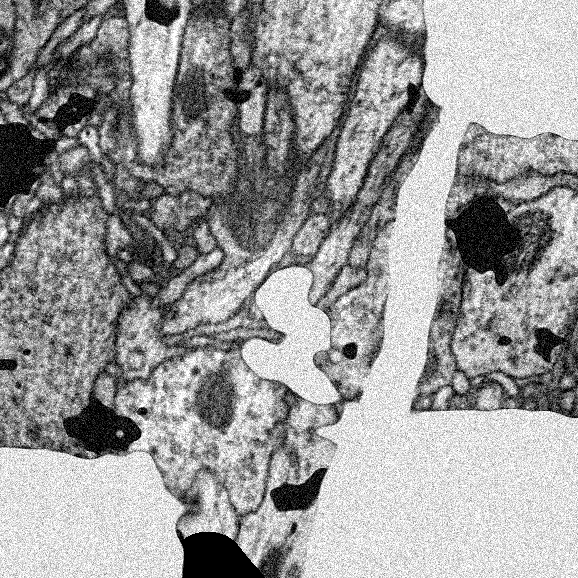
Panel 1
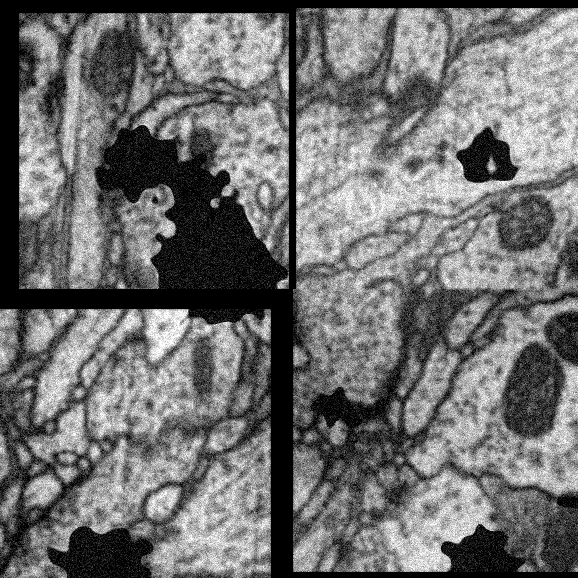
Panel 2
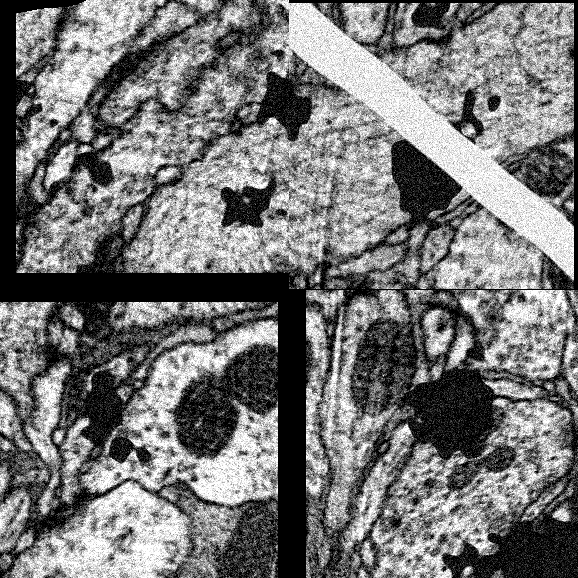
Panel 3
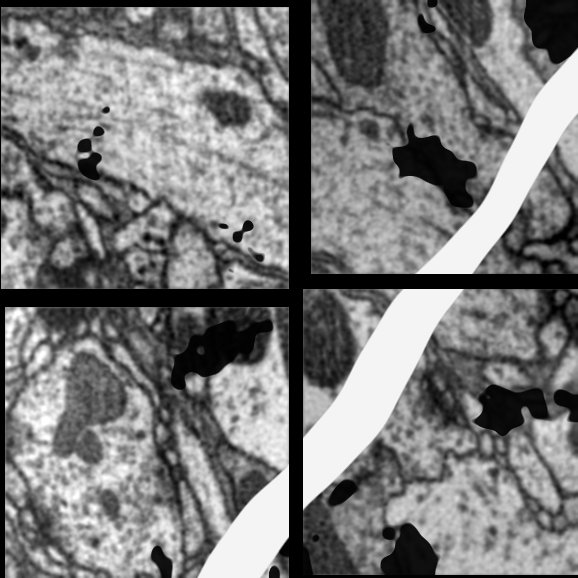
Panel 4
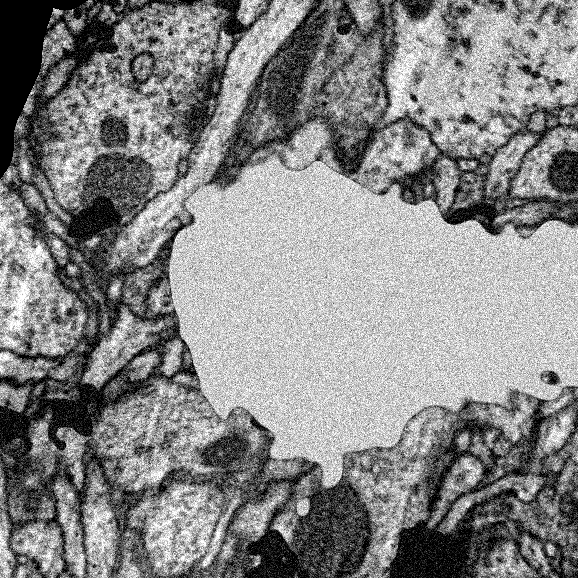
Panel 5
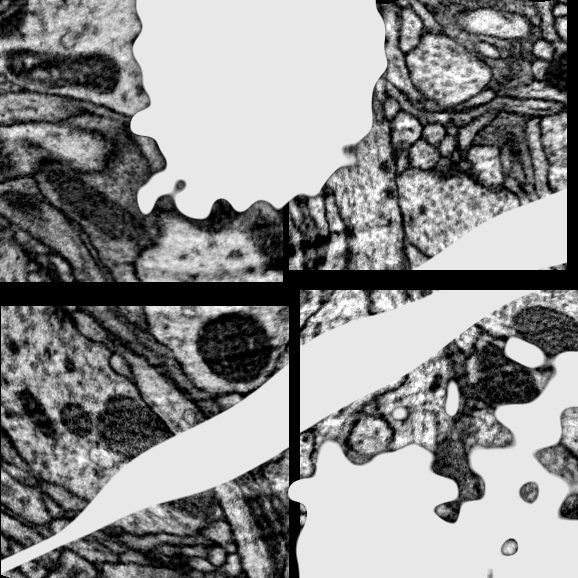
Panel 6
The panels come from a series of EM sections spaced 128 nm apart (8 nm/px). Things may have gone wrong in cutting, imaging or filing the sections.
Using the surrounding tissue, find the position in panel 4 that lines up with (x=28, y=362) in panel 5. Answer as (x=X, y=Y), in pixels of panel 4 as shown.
(x=11, y=179)

